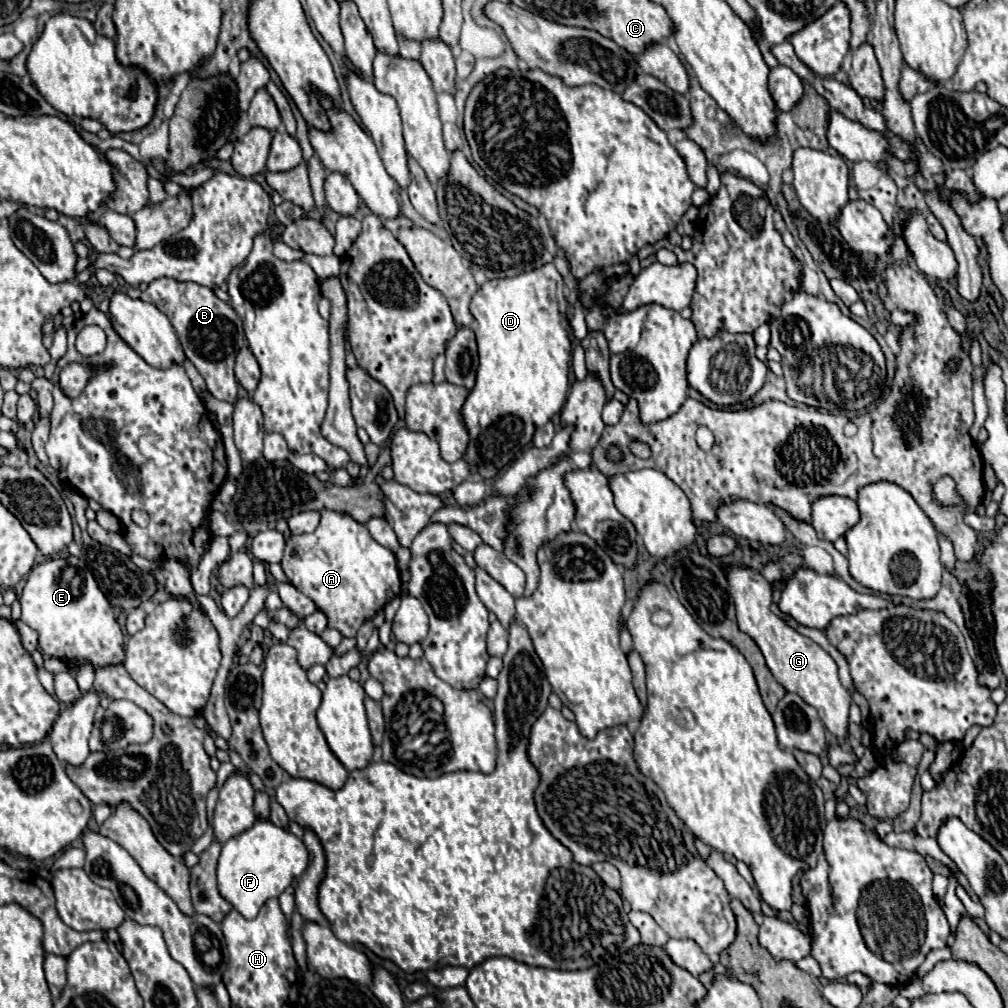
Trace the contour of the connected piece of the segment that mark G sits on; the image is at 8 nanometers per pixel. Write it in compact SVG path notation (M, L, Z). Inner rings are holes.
M728 567L728 583L732 589L732 597L736 605L736 617L740 629L750 635L760 651L766 657L766 665L772 671L774 679L790 693L800 695L808 705L818 711L824 727L836 737L848 737L848 711L850 711L850 693L842 687L838 679L838 667L834 659L810 637L796 633L788 627L780 617L770 611L772 603L772 585L752 569L744 567Z

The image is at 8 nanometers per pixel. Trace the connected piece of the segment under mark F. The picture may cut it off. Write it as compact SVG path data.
M258 819L248 831L232 837L230 841L226 841L222 845L222 853L218 859L218 889L224 895L224 899L228 899L232 903L232 907L242 913L246 919L254 919L260 911L260 907L272 899L272 897L280 897L280 893L292 885L292 879L298 879L308 867L308 849L306 845L292 835L290 831L274 825L270 819Z

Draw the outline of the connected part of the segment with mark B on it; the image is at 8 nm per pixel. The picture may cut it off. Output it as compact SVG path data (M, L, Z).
M174 279L152 281L140 299L156 305L170 319L186 357L204 377L208 391L216 399L236 403L238 381L234 377L234 359L240 347L246 345L242 323L236 311L230 305L222 303L212 289L196 283L180 283Z

